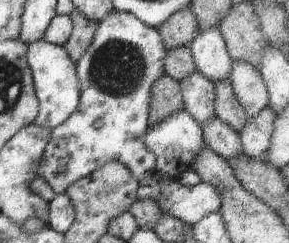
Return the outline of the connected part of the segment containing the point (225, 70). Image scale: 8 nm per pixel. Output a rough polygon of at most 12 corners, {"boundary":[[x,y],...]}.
{"boundary":[[217,27],[199,31],[189,49],[197,71],[230,79],[234,61]]}

